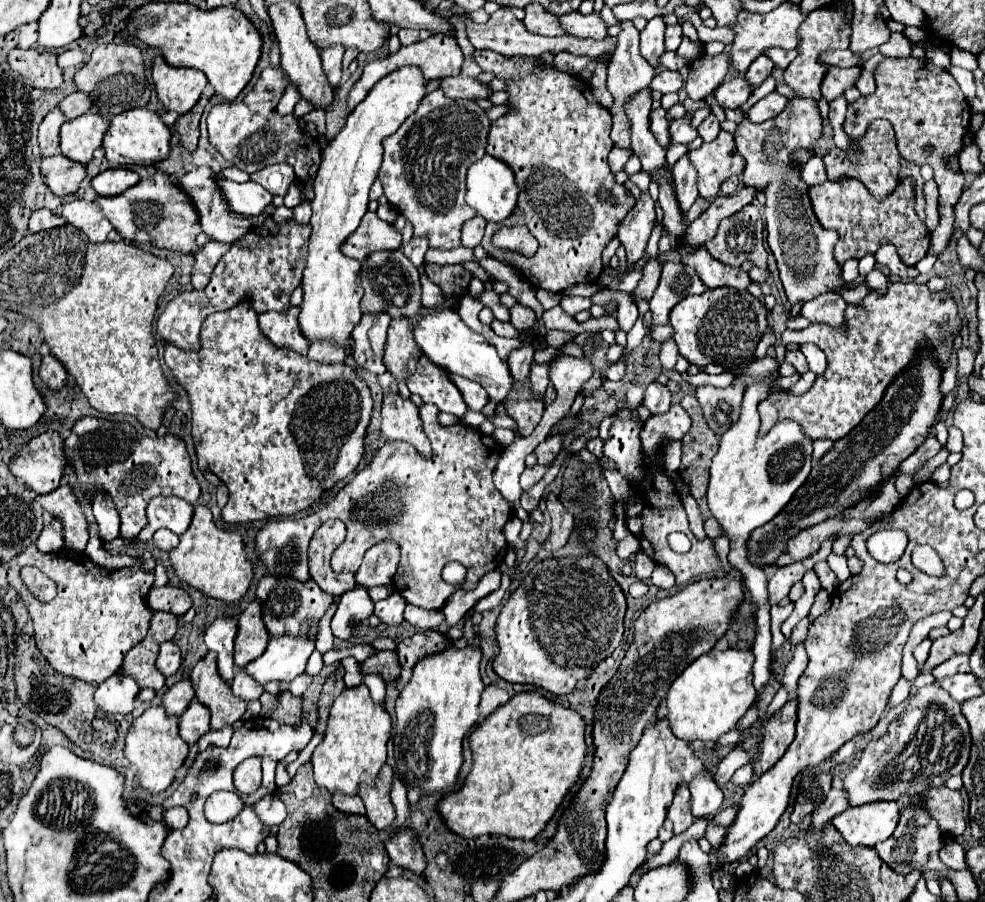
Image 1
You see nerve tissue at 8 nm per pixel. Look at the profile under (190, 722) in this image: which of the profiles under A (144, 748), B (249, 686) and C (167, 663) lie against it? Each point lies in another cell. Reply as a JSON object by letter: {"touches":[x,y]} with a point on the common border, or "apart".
{"A":{"touches":[179,733]},"B":"apart","C":"apart"}

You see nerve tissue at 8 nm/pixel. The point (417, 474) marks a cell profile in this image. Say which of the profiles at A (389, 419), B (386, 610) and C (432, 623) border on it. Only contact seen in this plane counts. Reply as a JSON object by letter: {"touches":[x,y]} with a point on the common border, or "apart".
{"A":{"touches":[412,445]},"B":{"touches":[401,596]},"C":{"touches":[423,607]}}

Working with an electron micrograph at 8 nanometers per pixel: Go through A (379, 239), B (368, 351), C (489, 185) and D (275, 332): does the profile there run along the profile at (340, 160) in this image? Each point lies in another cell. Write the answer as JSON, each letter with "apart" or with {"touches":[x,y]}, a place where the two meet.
{"A":{"touches":[347,238]},"B":{"touches":[353,330]},"C":"apart","D":{"touches":[299,327]}}

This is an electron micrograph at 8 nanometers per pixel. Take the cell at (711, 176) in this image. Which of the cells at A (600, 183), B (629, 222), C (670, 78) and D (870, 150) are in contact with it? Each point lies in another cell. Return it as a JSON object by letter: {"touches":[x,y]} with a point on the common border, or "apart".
{"A":"apart","B":"apart","C":"apart","D":"apart"}

